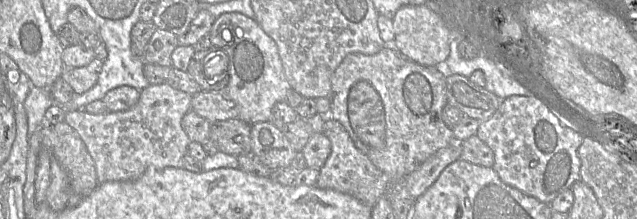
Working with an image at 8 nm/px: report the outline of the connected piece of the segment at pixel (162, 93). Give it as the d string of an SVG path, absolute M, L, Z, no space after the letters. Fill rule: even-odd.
M167 83L149 85L140 91L138 102L129 110L91 114L84 110L71 110L64 122L77 132L94 161L99 184L107 181L134 181L149 167L156 169L178 168L187 154L190 139L182 128L182 118L191 110L192 95L174 89Z

